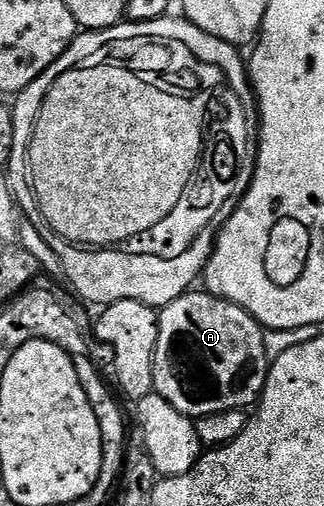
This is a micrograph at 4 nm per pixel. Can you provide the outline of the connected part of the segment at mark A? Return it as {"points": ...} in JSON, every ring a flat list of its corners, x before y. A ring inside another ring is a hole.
{"points":[[195,288,158,311,159,331,153,356,154,393,160,394,177,412,194,420,213,412,247,410,263,396,269,361,265,352,264,327,237,304]]}

